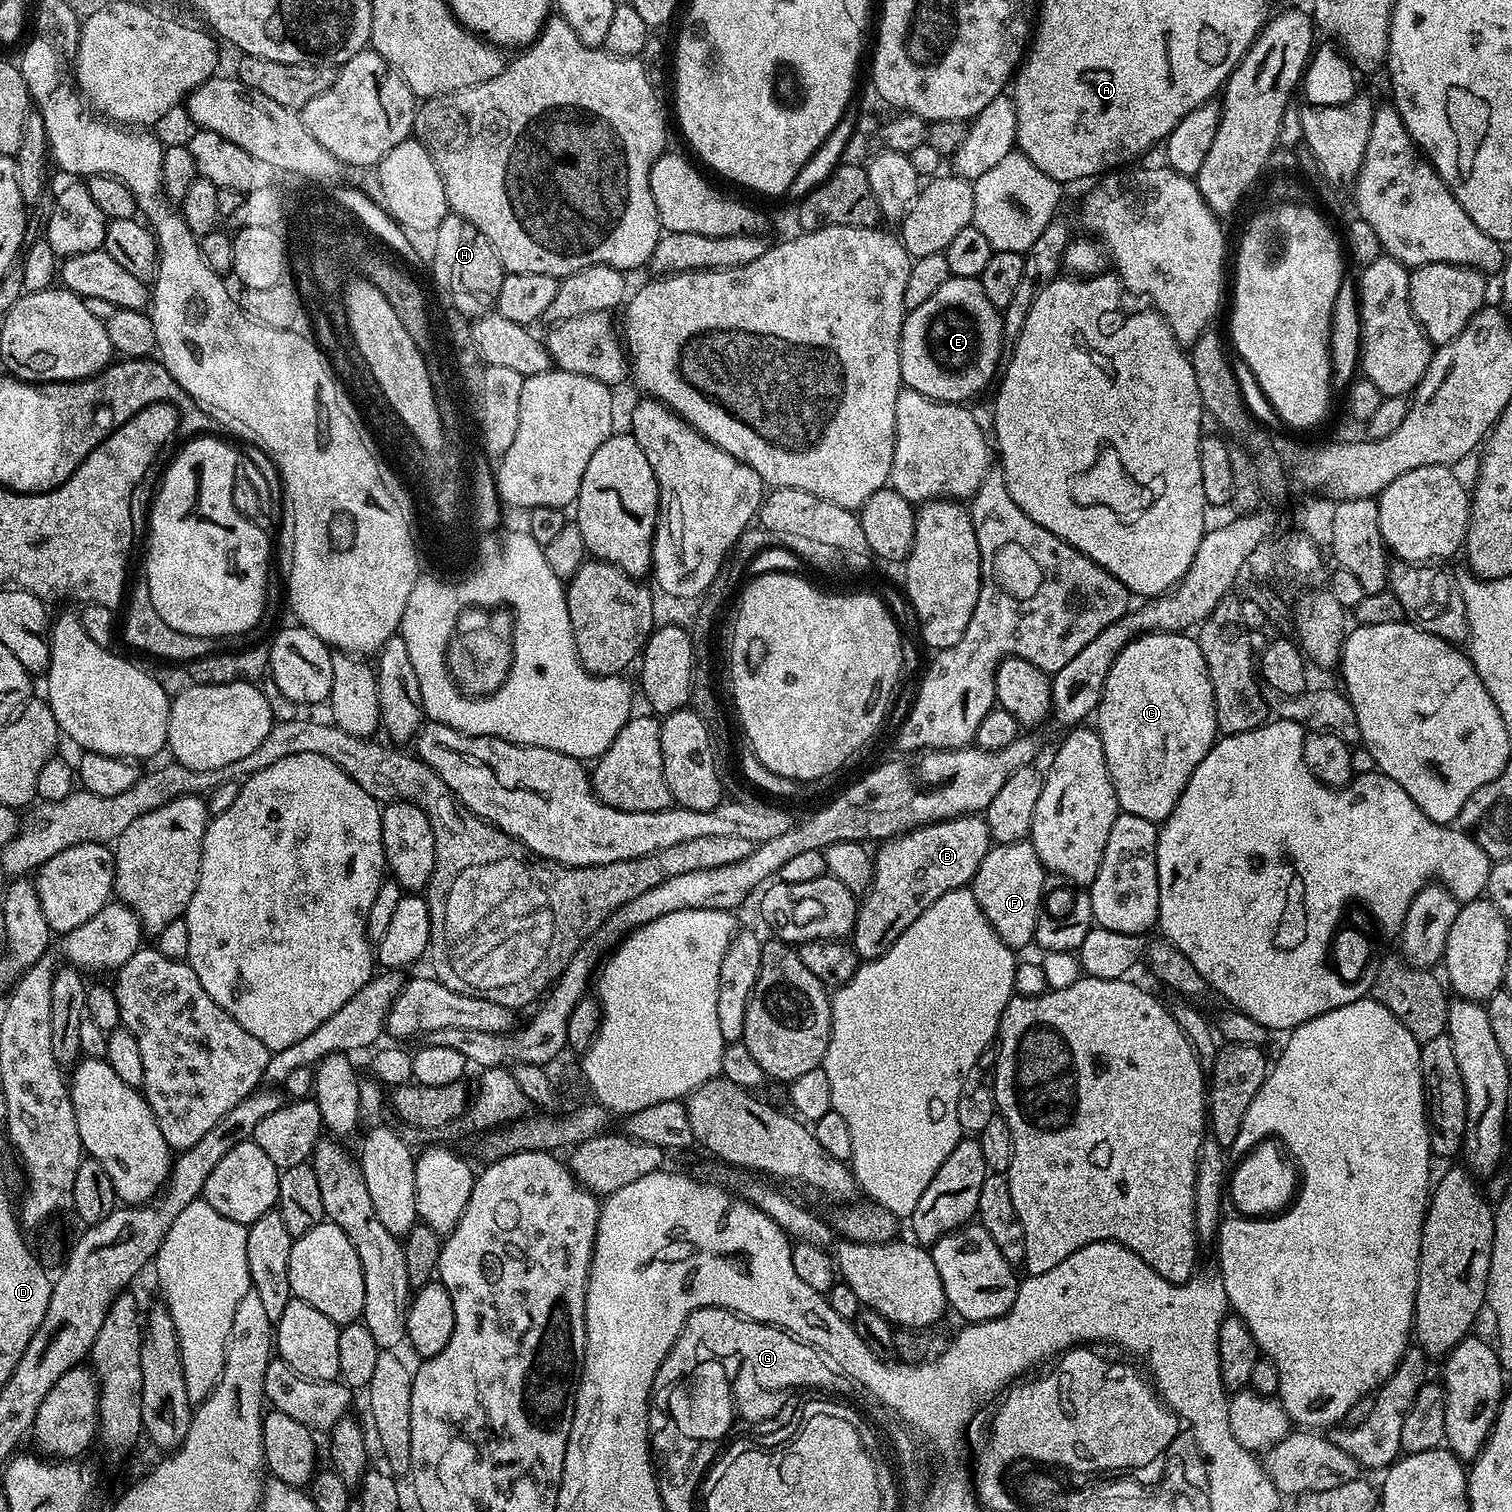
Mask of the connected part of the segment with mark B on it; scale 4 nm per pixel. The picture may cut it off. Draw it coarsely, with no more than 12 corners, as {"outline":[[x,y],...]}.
{"outline":[[983,815],[875,849],[850,933],[876,960],[994,841]]}

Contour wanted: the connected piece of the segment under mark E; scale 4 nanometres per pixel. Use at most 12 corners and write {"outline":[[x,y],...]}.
{"outline":[[975,276],[905,315],[900,378],[943,404],[1002,364],[1004,318]]}

